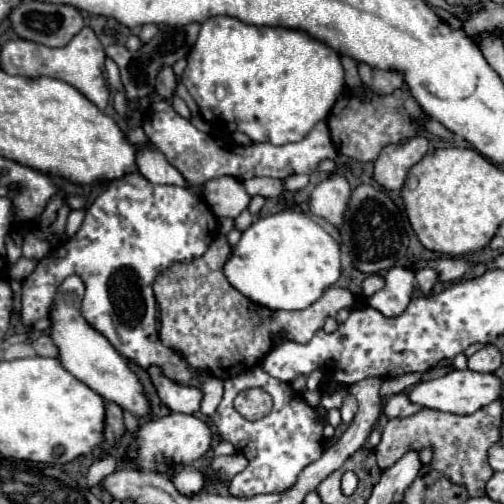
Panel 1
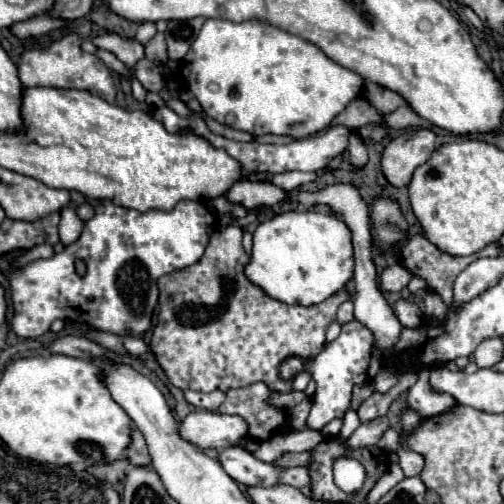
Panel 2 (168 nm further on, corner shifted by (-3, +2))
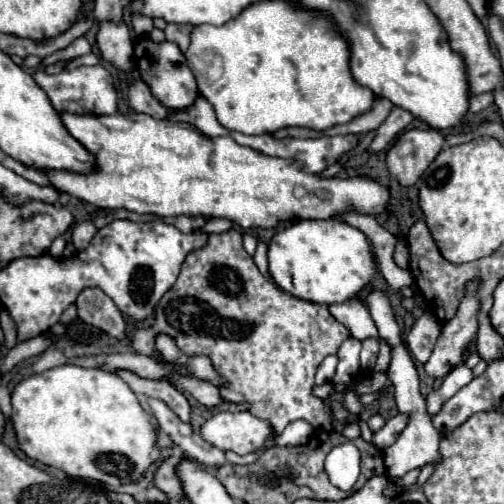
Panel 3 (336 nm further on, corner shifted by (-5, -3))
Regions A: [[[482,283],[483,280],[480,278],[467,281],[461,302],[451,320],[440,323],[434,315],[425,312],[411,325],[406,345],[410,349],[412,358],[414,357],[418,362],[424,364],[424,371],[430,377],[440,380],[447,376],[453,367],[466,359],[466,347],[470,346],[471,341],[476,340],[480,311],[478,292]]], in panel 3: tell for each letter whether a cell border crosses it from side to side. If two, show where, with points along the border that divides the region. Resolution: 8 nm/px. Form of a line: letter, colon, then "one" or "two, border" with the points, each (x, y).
A: two, border (441, 323), (440, 335), (434, 342), (430, 355), (424, 364)

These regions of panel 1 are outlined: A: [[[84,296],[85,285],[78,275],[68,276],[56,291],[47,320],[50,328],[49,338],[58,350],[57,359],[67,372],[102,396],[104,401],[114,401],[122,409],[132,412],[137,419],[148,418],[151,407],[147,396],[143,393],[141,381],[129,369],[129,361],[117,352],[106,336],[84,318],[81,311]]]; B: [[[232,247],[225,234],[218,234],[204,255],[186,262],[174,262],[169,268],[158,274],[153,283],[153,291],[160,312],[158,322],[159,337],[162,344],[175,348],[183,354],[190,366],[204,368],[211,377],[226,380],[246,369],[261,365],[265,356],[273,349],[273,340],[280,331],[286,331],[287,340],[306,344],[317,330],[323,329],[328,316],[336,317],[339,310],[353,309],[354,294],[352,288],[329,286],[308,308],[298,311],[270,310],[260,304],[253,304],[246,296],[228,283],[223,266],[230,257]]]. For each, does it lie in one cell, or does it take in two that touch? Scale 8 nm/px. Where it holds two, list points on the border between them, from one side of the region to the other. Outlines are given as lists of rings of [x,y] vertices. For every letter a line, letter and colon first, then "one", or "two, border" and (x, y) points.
A: one
B: one

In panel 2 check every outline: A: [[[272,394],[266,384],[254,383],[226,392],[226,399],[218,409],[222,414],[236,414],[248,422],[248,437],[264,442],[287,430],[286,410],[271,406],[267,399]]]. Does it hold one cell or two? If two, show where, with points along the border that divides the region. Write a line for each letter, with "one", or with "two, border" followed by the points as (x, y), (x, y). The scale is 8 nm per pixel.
A: one

